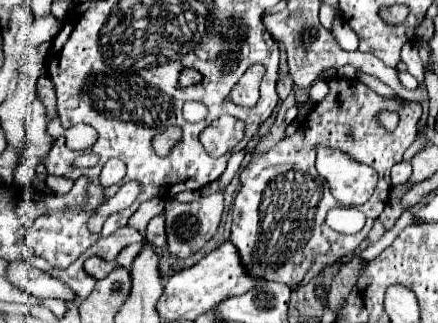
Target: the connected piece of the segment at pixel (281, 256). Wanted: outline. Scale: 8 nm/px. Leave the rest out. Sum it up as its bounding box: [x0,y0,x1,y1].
[229,77,421,289]

